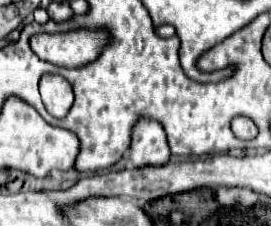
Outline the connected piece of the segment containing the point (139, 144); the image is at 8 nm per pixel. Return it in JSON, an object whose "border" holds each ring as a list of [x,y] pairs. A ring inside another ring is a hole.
{"border":[[[140,120],[132,134],[130,160],[134,166],[162,166],[170,160],[166,132],[154,120]]]}

